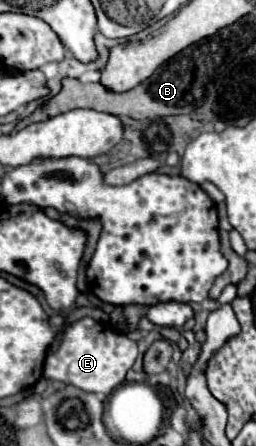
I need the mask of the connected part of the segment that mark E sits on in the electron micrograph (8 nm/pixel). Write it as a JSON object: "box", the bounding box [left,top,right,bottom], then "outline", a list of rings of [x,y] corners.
{"box":[44,317,136,395],"outline":[[[84,317],[64,329],[58,351],[46,357],[44,377],[50,381],[70,383],[82,391],[110,395],[126,379],[126,373],[134,365],[136,357],[136,341],[128,339],[128,335],[112,329],[110,325],[102,325],[92,317]]]}

